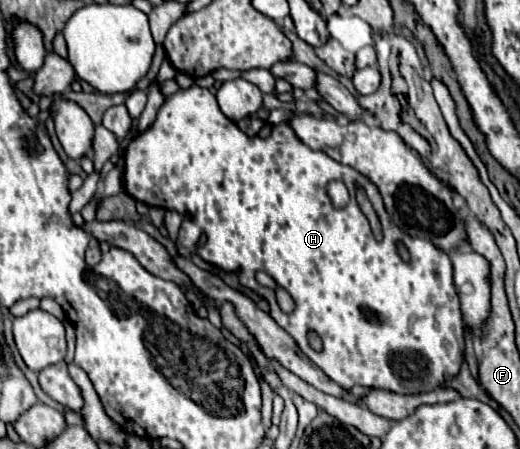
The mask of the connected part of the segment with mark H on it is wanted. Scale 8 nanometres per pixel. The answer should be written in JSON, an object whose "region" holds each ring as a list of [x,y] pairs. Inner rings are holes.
{"region":[[[191,86],[187,90],[179,90],[173,96],[169,96],[165,100],[165,104],[161,106],[161,110],[157,114],[157,124],[153,122],[145,132],[141,132],[139,136],[135,136],[129,142],[129,146],[125,150],[123,180],[125,180],[123,186],[125,186],[127,194],[133,196],[135,200],[139,200],[139,202],[143,202],[147,206],[157,206],[157,208],[165,208],[165,210],[177,210],[183,216],[183,222],[181,222],[181,228],[179,228],[179,236],[175,240],[175,246],[177,246],[179,254],[185,256],[185,258],[189,258],[191,254],[197,254],[207,264],[217,266],[217,268],[221,268],[225,272],[237,274],[241,286],[251,288],[253,292],[257,292],[259,296],[263,296],[269,302],[269,316],[295,340],[297,348],[315,366],[319,366],[333,382],[337,382],[341,388],[363,386],[363,388],[375,388],[375,390],[389,390],[389,392],[395,392],[395,394],[421,394],[421,392],[431,392],[431,390],[443,386],[447,380],[451,380],[451,378],[455,378],[459,374],[461,364],[465,362],[465,324],[463,324],[463,316],[461,316],[461,302],[459,302],[459,296],[457,296],[457,290],[455,290],[455,284],[453,284],[453,264],[451,264],[449,254],[441,252],[441,248],[437,248],[435,244],[429,244],[429,240],[421,240],[417,236],[409,236],[401,228],[397,228],[397,224],[393,224],[389,212],[385,212],[385,204],[381,200],[379,188],[367,176],[361,176],[361,172],[357,172],[357,170],[353,170],[349,166],[337,164],[333,158],[325,156],[325,152],[321,152],[321,150],[311,150],[309,146],[305,146],[293,134],[293,130],[287,124],[273,126],[273,132],[271,132],[269,138],[247,136],[243,130],[239,130],[239,126],[233,120],[229,120],[219,110],[215,96],[207,88]],[[333,180],[341,180],[347,186],[347,190],[349,190],[349,204],[343,206],[343,208],[335,208],[331,204],[331,198],[327,196],[327,186]],[[357,186],[365,191],[372,207],[375,208],[375,212],[379,214],[381,228],[383,228],[383,238],[381,240],[375,240],[375,236],[371,232],[371,226],[369,226],[369,220],[365,218],[365,214],[359,208],[356,200]],[[201,234],[205,234],[205,244],[203,246],[199,246]],[[399,240],[411,252],[411,260],[409,262],[403,262],[399,258],[399,254],[397,254],[397,242]],[[259,270],[267,272],[275,280],[277,286],[281,286],[283,290],[287,290],[291,294],[291,298],[295,302],[293,312],[283,312],[281,306],[277,304],[275,290],[259,286],[255,282],[255,272],[259,272]],[[311,332],[315,332],[321,338],[321,342],[323,342],[321,352],[311,348],[311,344],[307,340],[307,336]]]}

